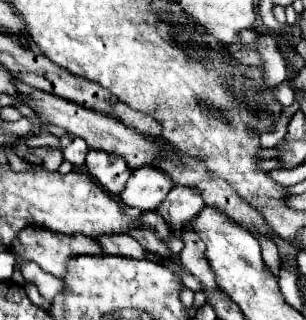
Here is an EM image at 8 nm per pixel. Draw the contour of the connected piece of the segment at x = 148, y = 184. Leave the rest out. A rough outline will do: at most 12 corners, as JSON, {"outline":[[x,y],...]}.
{"outline":[[142,168],[120,192],[122,204],[156,210],[172,190],[166,172]]}

